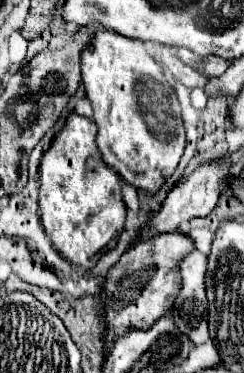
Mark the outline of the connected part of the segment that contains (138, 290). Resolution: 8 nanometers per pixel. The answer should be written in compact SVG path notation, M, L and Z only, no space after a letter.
M182 232L156 234L136 242L128 252L122 254L120 262L108 270L102 298L104 298L104 322L122 336L130 326L146 328L152 326L158 316L168 314L182 286L180 262L194 250L194 240Z

